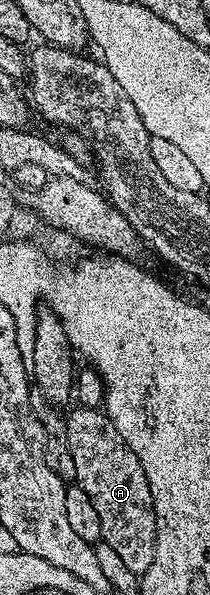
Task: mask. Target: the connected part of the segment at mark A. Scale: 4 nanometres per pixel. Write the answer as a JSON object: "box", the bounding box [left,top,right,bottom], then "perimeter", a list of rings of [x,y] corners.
{"box":[64,407,156,577],"perimeter":[[[94,407],[73,408],[64,424],[70,457],[74,457],[75,482],[94,501],[94,509],[98,509],[101,540],[115,549],[130,570],[143,577],[154,561],[156,514],[142,461],[122,441],[122,433],[114,429],[114,421],[110,421],[107,413]]]}

